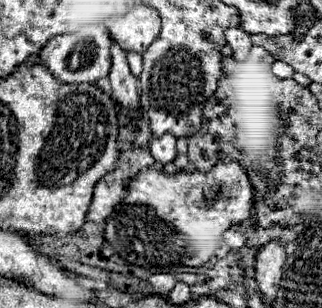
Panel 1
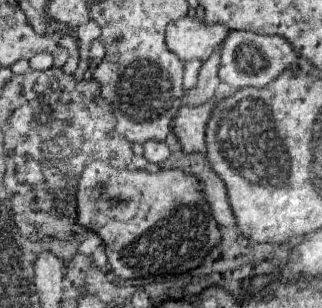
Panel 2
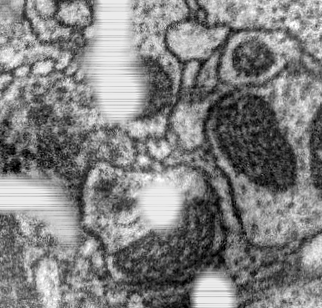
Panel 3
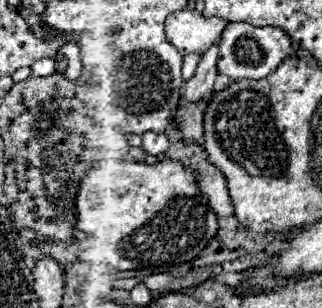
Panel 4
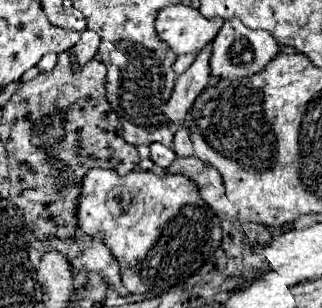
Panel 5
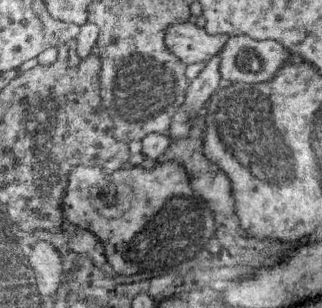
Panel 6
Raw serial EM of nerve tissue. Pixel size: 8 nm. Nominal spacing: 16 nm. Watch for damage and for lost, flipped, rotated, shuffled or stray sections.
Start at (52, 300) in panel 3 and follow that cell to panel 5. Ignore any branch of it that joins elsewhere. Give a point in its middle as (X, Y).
(54, 272)

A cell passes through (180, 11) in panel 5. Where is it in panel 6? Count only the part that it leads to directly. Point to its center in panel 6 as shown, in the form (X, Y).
(189, 42)

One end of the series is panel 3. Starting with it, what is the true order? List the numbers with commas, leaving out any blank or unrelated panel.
3, 2, 4, 1, 6, 5

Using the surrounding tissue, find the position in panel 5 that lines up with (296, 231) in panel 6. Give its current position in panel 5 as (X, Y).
(280, 219)

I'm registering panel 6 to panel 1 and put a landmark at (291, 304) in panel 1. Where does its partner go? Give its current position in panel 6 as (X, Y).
(25, 301)

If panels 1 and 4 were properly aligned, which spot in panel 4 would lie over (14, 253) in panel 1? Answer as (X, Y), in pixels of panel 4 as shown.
(300, 251)

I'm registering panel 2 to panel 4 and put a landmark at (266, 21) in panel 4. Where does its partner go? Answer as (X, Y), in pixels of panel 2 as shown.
(267, 29)

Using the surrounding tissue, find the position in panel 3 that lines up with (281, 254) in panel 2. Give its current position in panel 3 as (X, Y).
(279, 257)

